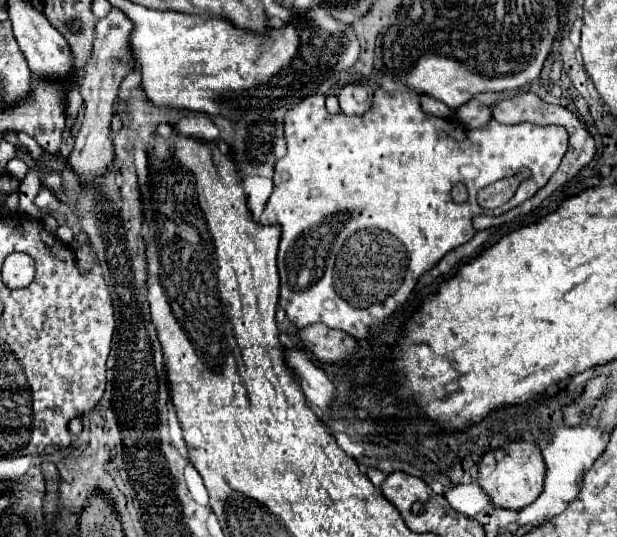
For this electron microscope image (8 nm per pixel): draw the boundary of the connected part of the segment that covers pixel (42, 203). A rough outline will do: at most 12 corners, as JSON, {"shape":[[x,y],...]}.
{"shape":[[40,188],[34,204],[56,212],[60,206],[58,198],[50,190]]}

